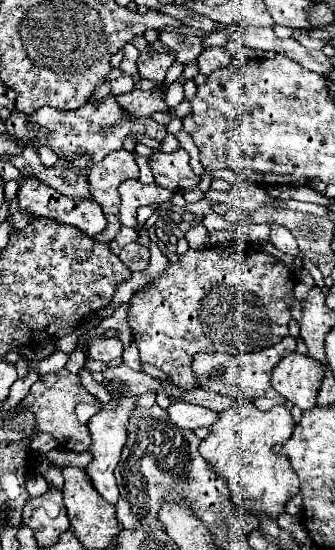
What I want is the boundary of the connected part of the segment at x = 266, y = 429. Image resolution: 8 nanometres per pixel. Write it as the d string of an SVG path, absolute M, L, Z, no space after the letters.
M240 399L236 407L220 413L218 423L212 425L206 439L200 443L200 455L208 459L208 465L224 477L232 503L238 513L278 517L284 513L286 503L300 491L298 475L290 469L288 459L274 453L274 445L286 443L292 437L294 421L284 405L262 413L248 399Z

